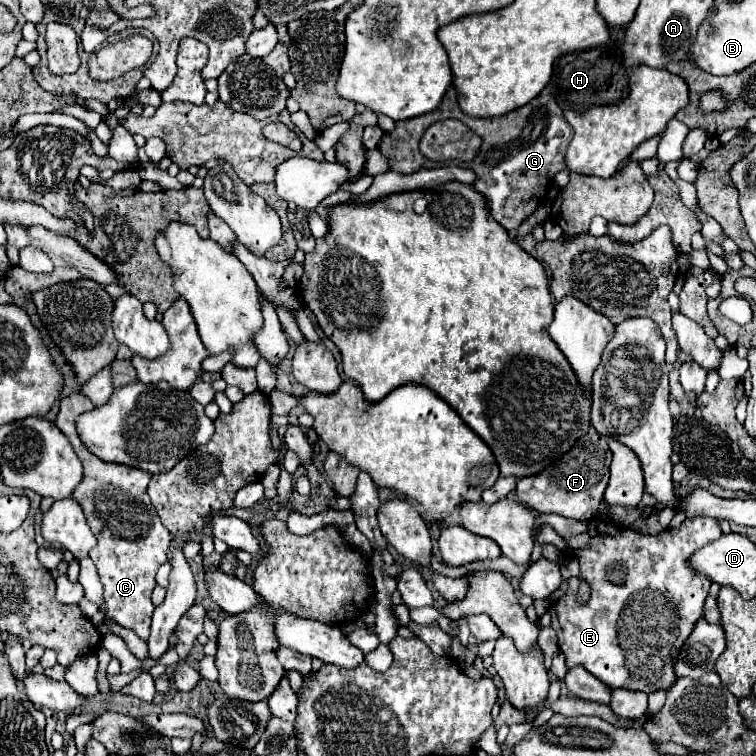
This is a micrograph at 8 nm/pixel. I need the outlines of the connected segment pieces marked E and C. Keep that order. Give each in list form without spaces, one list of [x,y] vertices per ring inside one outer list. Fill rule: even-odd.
[[[597,518],[589,524],[587,532],[567,538],[571,554],[577,556],[579,564],[587,566],[589,570],[589,574],[581,570],[577,578],[571,578],[569,592],[549,608],[551,626],[555,628],[559,648],[567,658],[567,668],[581,664],[609,688],[627,688],[645,694],[669,690],[677,682],[677,656],[685,640],[691,636],[695,624],[703,618],[703,602],[711,586],[711,580],[691,568],[689,558],[693,552],[719,536],[723,536],[723,530],[715,518],[685,518],[679,528],[673,528],[673,532],[663,532],[663,536],[639,536],[637,532],[631,532],[629,528],[623,528],[611,520]],[[581,582],[591,586],[591,596],[585,604],[577,602]]]
[[[81,392],[61,398],[61,406],[55,418],[55,426],[71,440],[75,454],[83,462],[83,480],[73,490],[73,498],[85,512],[91,532],[97,536],[97,546],[91,548],[89,556],[97,566],[99,580],[105,588],[101,612],[117,622],[119,626],[134,631],[141,639],[147,640],[153,615],[151,590],[155,586],[157,568],[167,560],[171,534],[161,524],[155,508],[147,496],[147,484],[151,480],[149,472],[139,468],[111,464],[97,458],[79,438],[75,420],[79,414],[93,410],[95,404]]]

